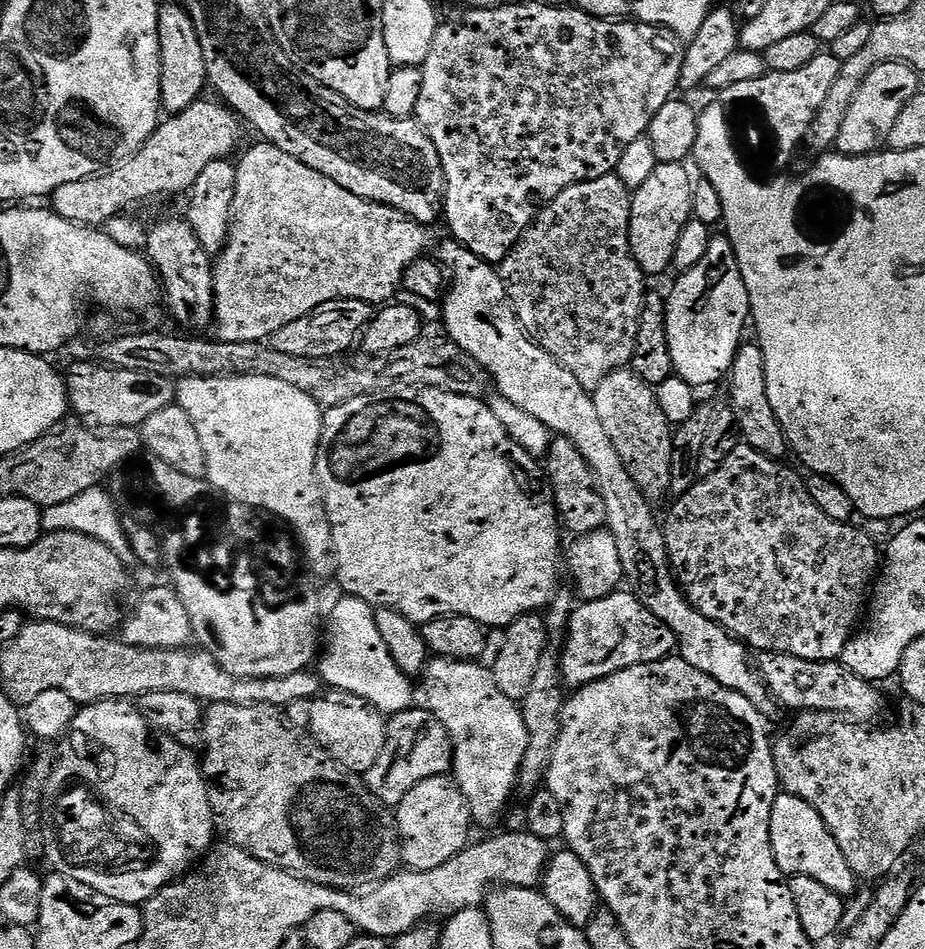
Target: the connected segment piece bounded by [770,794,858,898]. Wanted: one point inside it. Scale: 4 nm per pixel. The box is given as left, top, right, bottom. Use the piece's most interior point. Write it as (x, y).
(803, 845)

